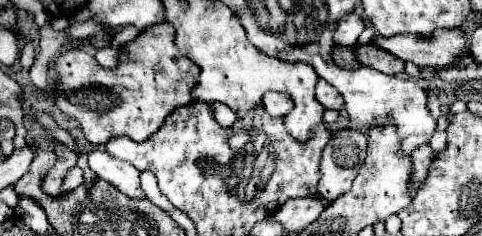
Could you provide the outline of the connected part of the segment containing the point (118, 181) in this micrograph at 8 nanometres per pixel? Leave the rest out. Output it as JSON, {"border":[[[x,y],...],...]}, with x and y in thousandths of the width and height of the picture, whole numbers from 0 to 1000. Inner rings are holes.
{"border":[[[189,644],[185,653],[185,712],[218,771],[234,780],[239,797],[247,797],[247,814],[255,814],[259,831],[276,831],[280,847],[301,847],[301,814],[293,797],[293,763],[288,763],[288,720],[276,712],[272,695],[243,678],[234,661],[226,661],[222,644]]]}

